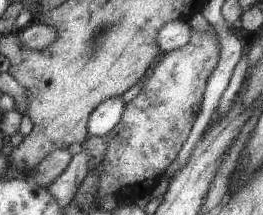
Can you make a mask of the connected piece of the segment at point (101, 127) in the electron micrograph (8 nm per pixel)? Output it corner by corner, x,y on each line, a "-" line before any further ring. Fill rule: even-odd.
121,96
102,101
86,121
87,137
105,136
122,116
124,103

